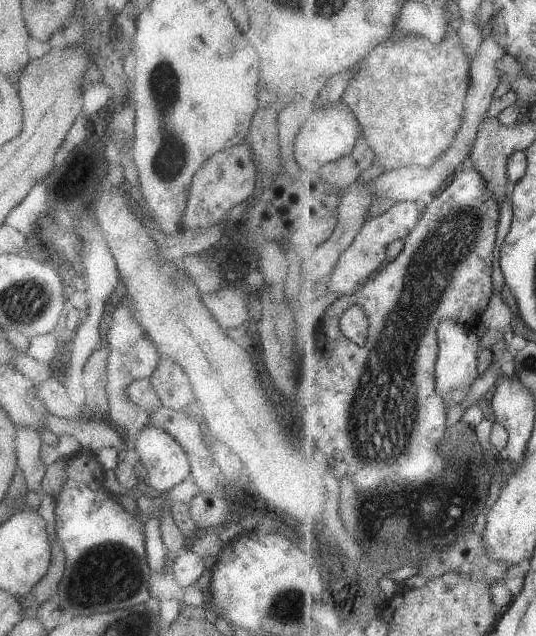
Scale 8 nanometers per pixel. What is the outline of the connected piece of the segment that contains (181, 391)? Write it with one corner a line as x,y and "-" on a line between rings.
160,358
149,379
163,407
181,411
194,399
194,392
185,376
185,370
169,358

